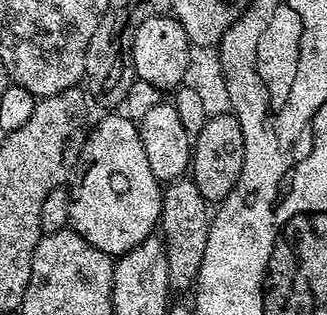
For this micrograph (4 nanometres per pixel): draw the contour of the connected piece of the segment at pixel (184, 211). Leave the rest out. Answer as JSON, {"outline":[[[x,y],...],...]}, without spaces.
{"outline":[[[182,177],[164,184],[159,231],[165,240],[169,286],[174,292],[185,291],[188,287],[190,290],[196,284],[199,265],[203,265],[203,252],[207,250],[210,222],[210,204],[206,203],[203,193],[199,193],[199,185],[195,185],[192,177]]]}

